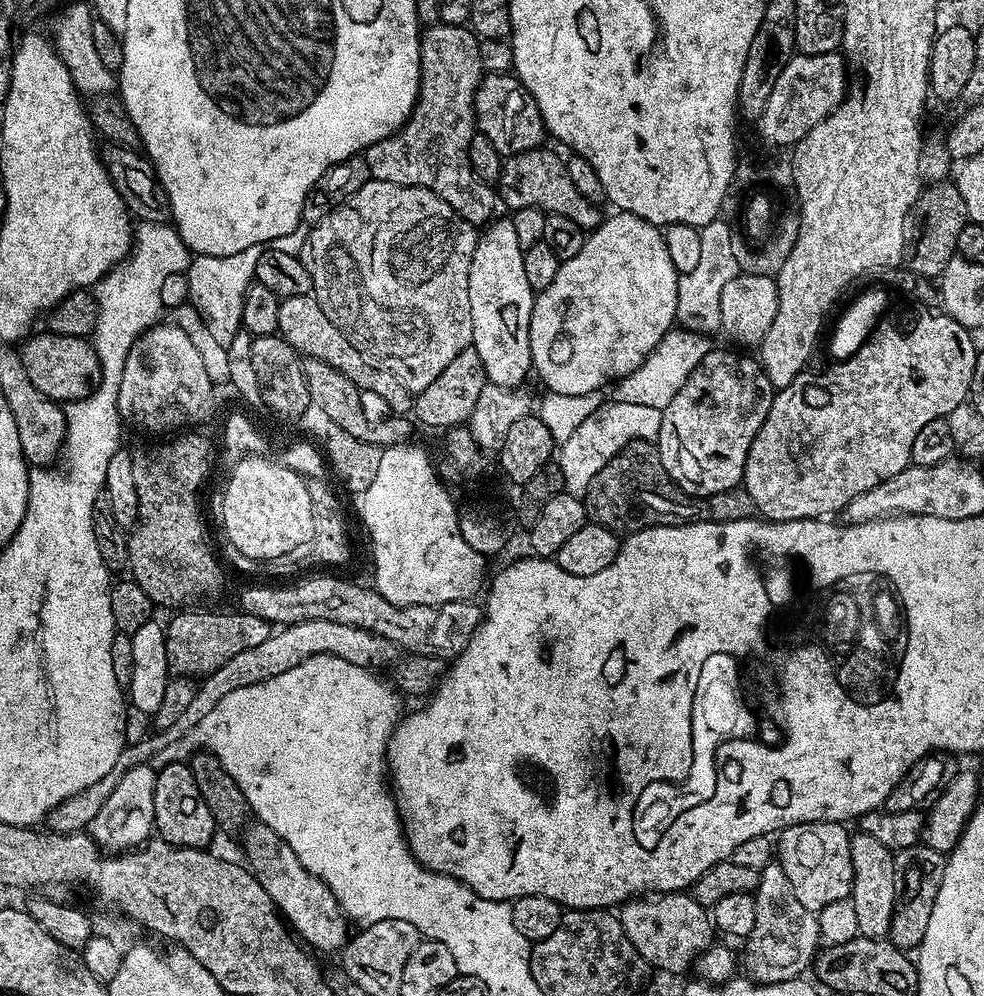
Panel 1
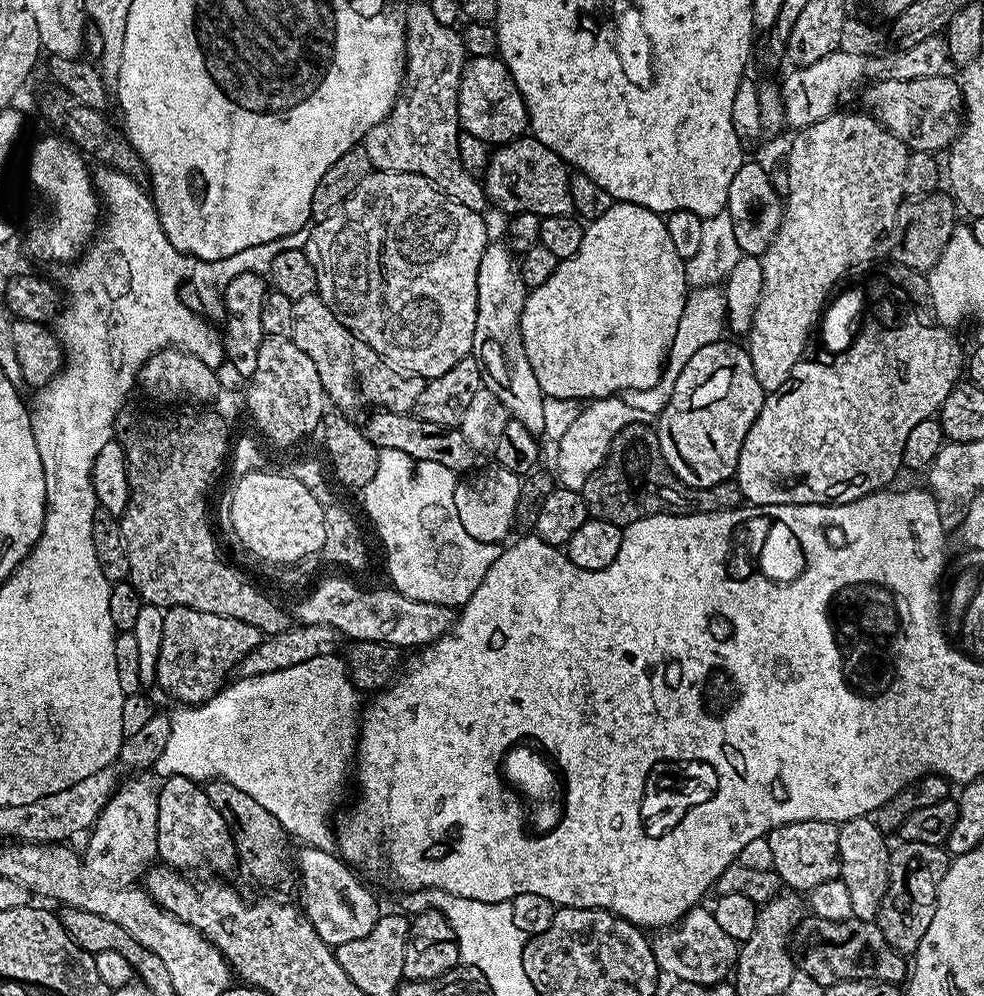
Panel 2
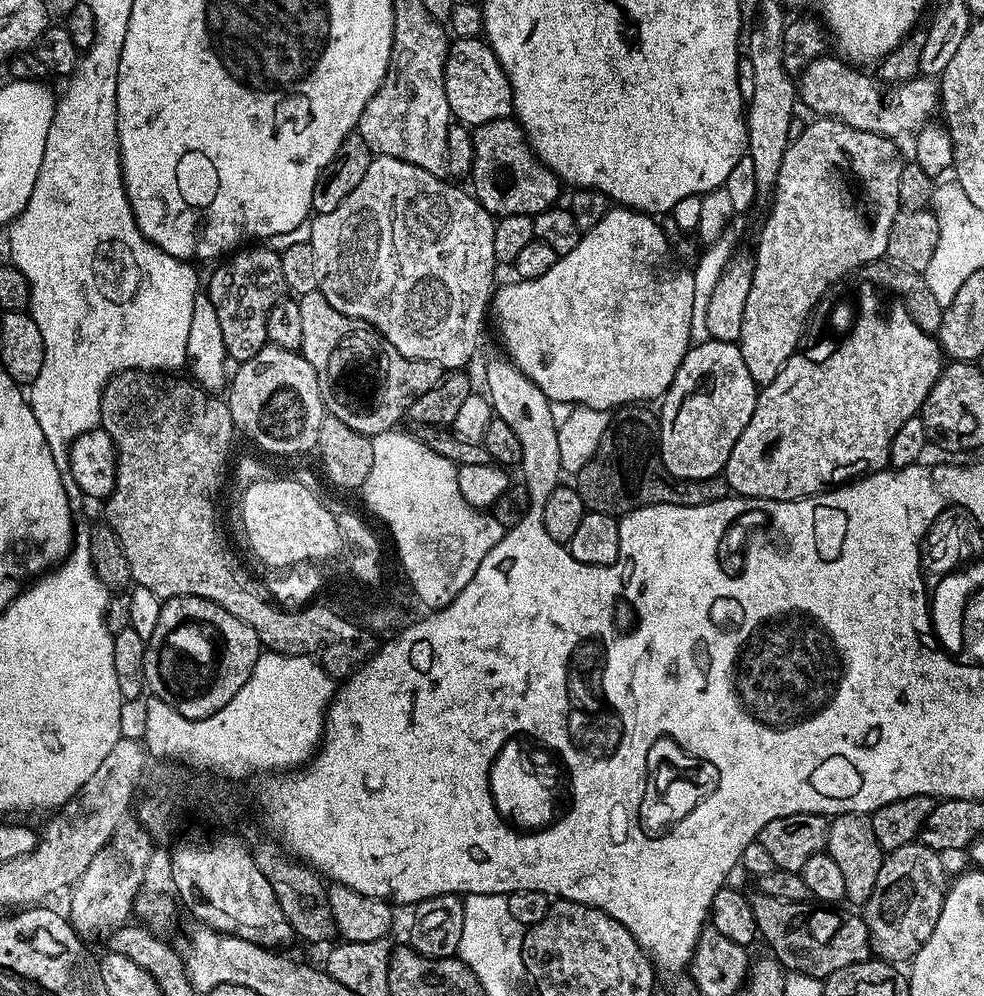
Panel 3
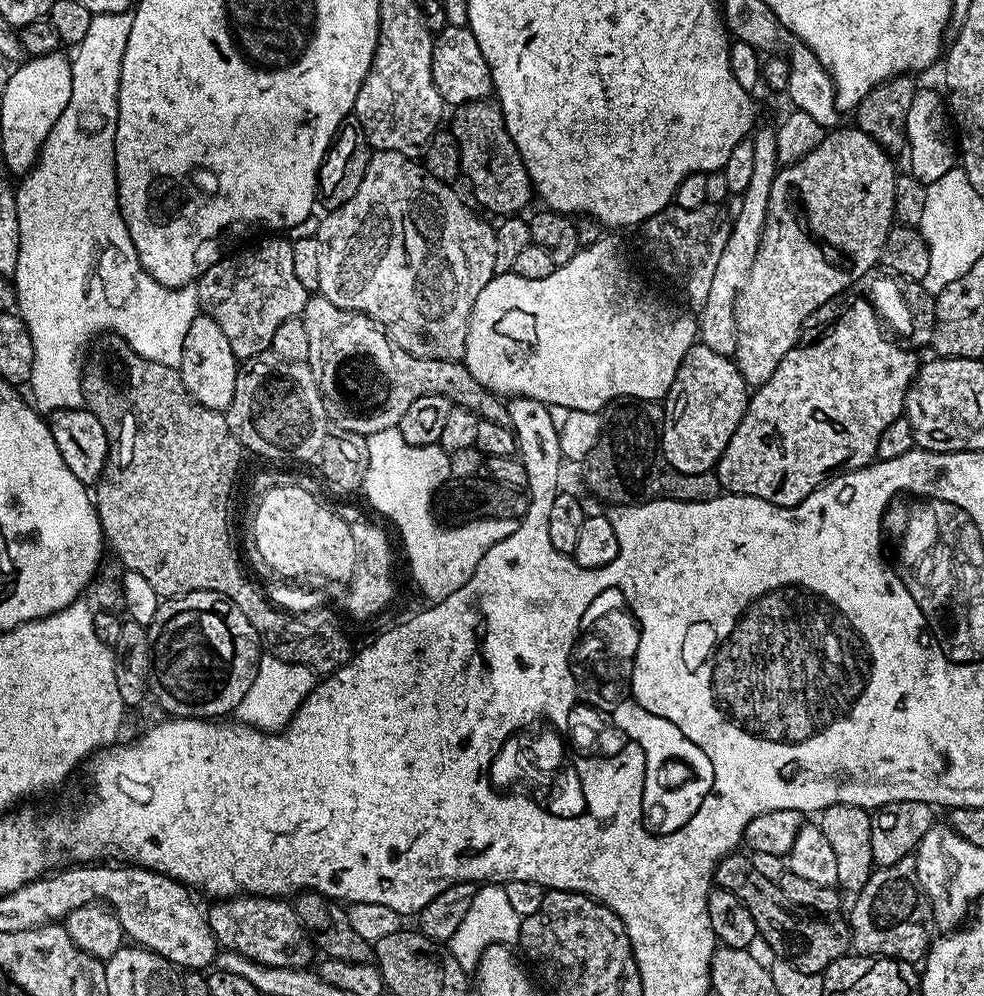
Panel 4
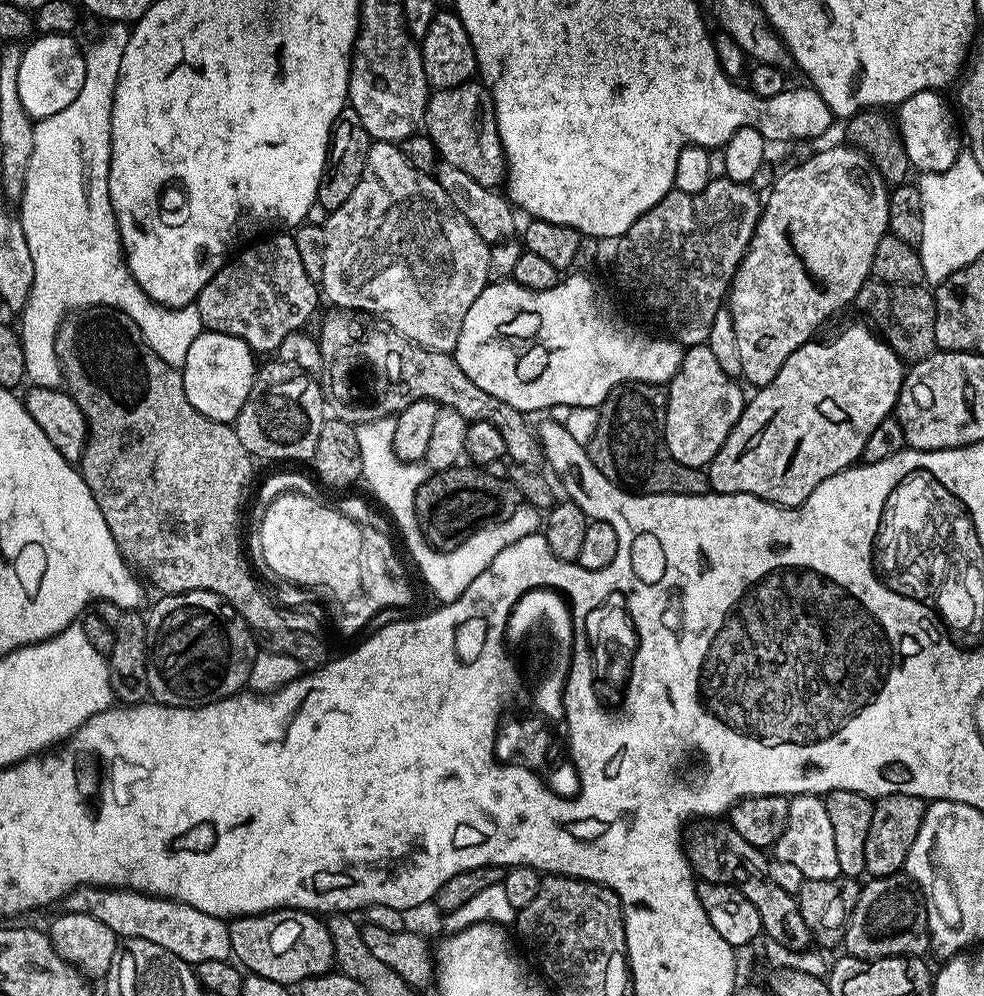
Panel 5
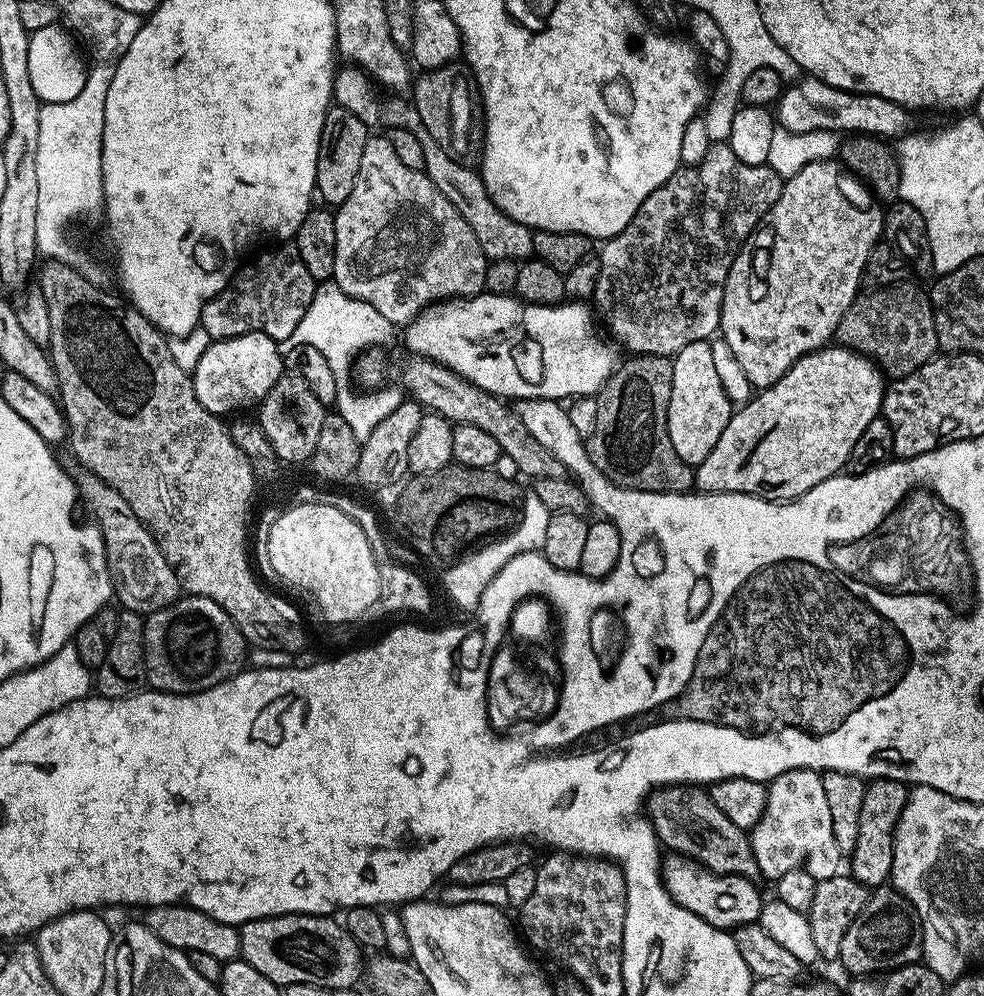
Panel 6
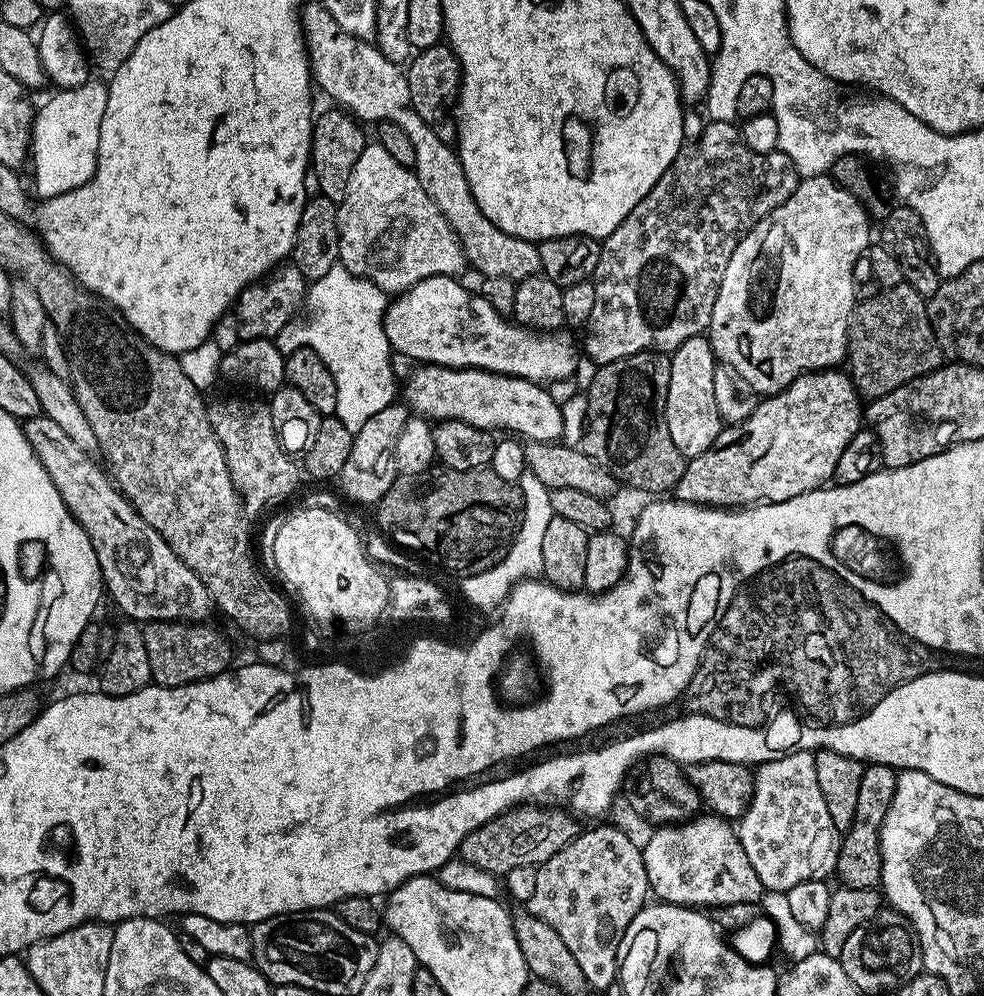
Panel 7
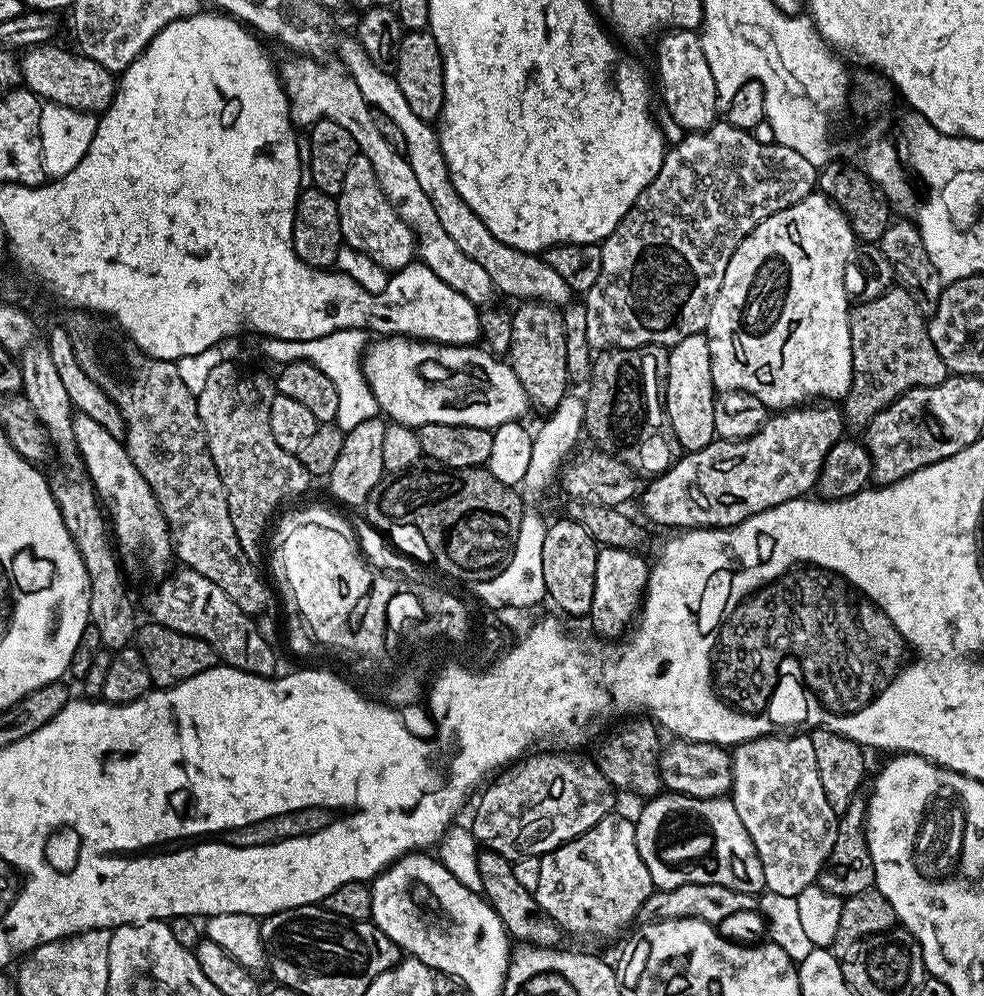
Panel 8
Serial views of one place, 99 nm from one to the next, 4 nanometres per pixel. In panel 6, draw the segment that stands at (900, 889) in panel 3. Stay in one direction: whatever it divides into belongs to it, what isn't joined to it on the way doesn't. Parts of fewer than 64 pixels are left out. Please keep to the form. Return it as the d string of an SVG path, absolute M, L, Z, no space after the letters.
M881 886L869 895L866 906L858 918L846 930L846 938L842 938L842 950L839 963L856 978L868 978L873 974L883 974L894 968L917 963L924 955L924 928L920 925L920 916L916 908L903 896L897 888Z

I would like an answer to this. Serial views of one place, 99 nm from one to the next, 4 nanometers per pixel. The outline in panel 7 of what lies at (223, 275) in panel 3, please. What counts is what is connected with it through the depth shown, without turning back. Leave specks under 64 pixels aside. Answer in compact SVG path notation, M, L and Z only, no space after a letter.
M285 262L272 269L267 276L251 284L222 314L212 329L210 339L222 350L234 349L252 339L275 338L287 324L293 323L296 311L301 311L306 300L306 281L295 264Z

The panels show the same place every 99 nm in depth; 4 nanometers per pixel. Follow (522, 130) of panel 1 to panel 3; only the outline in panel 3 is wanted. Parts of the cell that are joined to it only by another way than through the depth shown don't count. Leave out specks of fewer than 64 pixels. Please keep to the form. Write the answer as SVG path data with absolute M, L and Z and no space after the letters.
M462 37L449 43L444 81L446 102L453 117L465 126L507 120L513 115L512 87L508 76L502 70L494 50L483 39Z

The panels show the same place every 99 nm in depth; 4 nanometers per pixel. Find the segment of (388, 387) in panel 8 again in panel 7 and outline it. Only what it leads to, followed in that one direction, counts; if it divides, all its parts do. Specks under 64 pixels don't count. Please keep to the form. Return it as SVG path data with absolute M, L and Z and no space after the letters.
M426 364L415 370L417 372L409 378L408 385L405 388L403 385L402 396L413 413L429 421L461 420L489 430L505 428L508 431L505 433L515 434L525 441L556 442L563 437L561 401L556 401L543 384L481 368L443 368Z

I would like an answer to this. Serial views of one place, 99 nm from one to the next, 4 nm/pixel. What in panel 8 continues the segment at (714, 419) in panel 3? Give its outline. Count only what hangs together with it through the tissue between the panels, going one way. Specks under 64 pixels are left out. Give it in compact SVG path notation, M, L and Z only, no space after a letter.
M704 332L690 334L668 348L668 376L664 380L664 408L684 452L697 452L717 439L714 426L716 387L710 374L710 342Z

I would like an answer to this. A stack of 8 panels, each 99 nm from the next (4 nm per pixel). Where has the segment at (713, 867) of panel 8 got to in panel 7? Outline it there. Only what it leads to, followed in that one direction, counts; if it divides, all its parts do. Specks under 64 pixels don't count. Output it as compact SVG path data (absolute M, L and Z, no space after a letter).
M697 814L682 824L656 826L651 829L648 841L643 841L642 851L646 878L651 895L657 901L681 906L695 906L700 910L726 910L734 903L756 903L763 901L765 888L742 850L737 829L724 817L715 814Z

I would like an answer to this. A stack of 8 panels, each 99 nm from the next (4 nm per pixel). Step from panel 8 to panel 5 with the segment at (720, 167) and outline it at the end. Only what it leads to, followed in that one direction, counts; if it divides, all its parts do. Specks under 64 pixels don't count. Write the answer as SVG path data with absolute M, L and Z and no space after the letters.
M712 178L700 193L667 192L615 245L617 274L646 307L660 315L672 331L671 339L681 346L705 343L714 318L722 311L722 301L760 220L762 196L752 187Z

